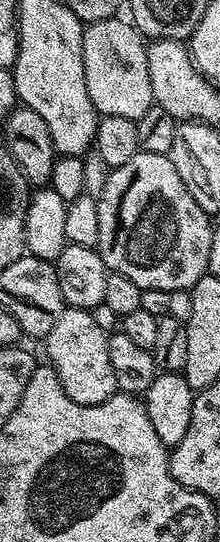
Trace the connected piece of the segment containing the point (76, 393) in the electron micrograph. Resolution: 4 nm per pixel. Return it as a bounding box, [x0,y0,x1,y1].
[44,307,118,405]

